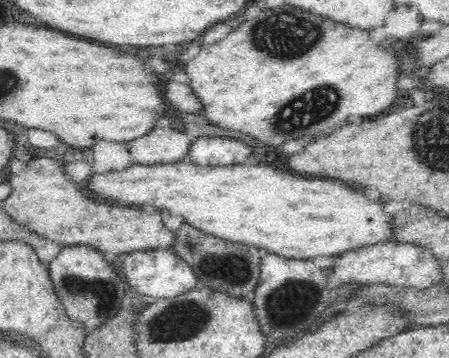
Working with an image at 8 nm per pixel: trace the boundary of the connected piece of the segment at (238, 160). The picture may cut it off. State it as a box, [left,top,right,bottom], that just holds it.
[184,136,252,166]

